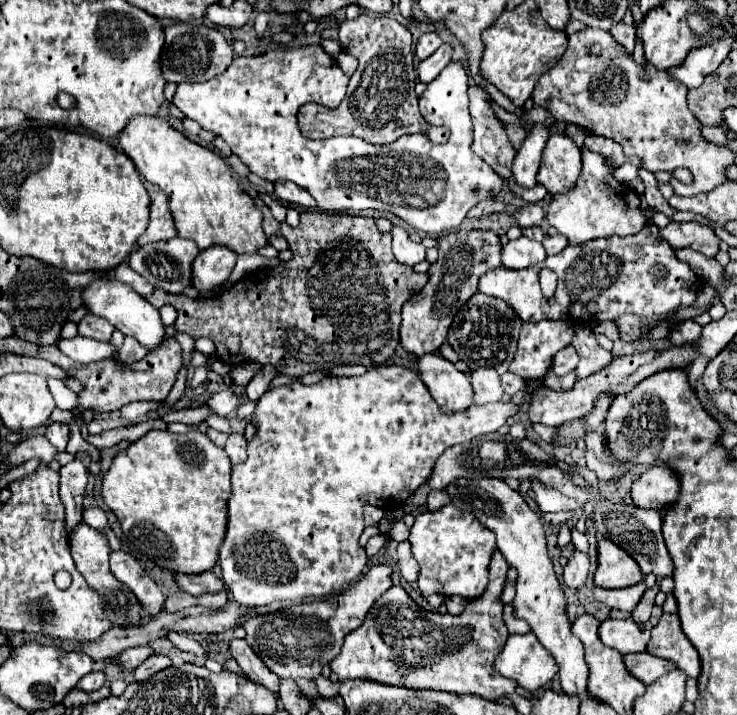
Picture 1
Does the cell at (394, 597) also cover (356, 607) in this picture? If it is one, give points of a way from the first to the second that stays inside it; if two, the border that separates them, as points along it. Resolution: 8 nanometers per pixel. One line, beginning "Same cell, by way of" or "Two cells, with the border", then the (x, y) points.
Two cells, with the border (330, 665), (337, 656), (340, 656), (345, 636), (354, 632), (363, 624), (373, 604), (389, 588), (394, 586)

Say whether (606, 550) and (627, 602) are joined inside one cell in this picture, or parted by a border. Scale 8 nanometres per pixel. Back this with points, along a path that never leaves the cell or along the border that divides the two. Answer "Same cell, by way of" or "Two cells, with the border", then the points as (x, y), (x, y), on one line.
Two cells, with the border (594, 586), (608, 589), (621, 589), (627, 588), (627, 586), (634, 586), (635, 584), (639, 584), (639, 582), (643, 581)

